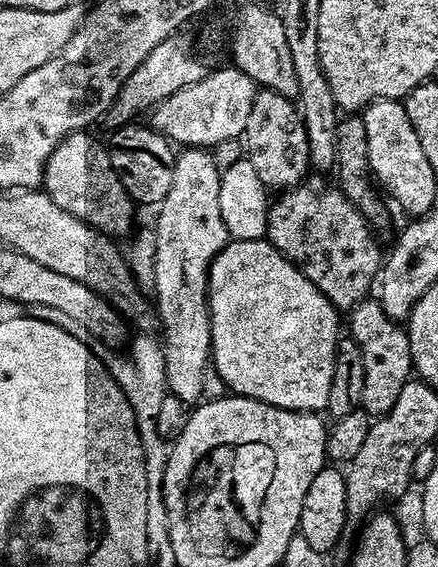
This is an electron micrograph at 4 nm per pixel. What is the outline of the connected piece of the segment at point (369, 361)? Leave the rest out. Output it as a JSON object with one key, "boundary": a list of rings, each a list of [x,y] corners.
{"boundary":[[[366,297],[353,310],[348,312],[348,334],[359,345],[363,353],[363,393],[360,410],[370,417],[380,417],[388,413],[391,405],[395,405],[403,385],[407,385],[414,374],[411,345],[408,330],[400,322],[391,317],[383,309],[380,301]]]}

